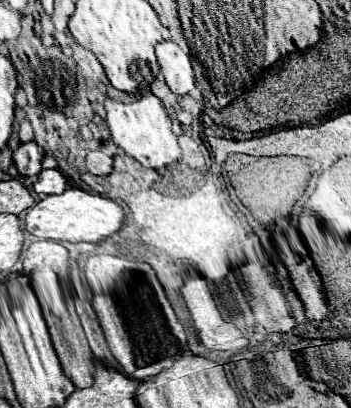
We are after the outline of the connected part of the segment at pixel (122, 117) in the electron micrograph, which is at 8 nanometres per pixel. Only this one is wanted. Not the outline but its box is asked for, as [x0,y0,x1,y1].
[106,93,180,169]

